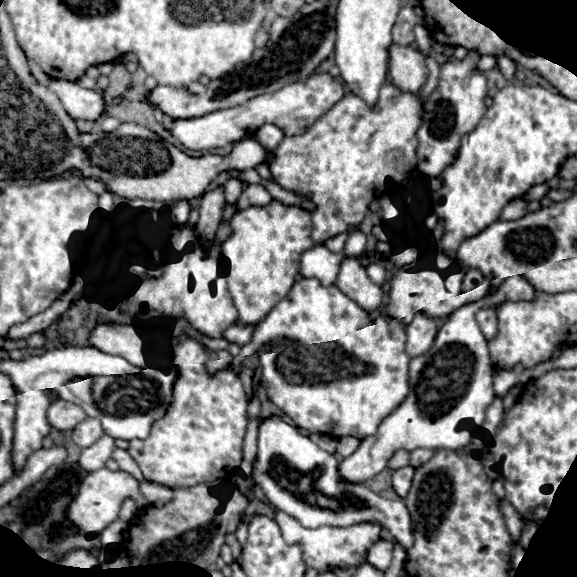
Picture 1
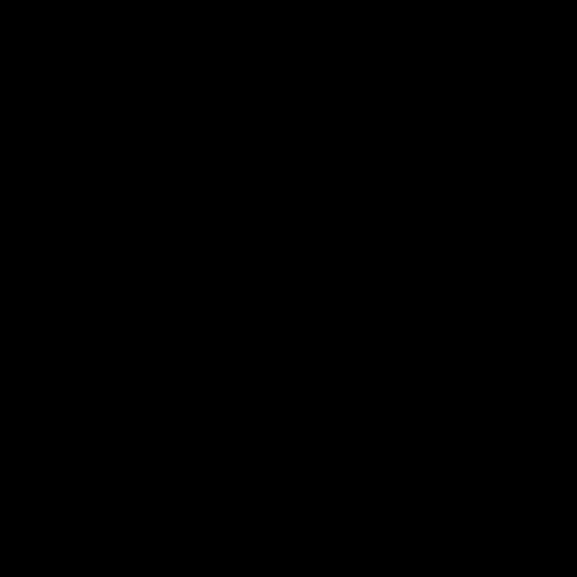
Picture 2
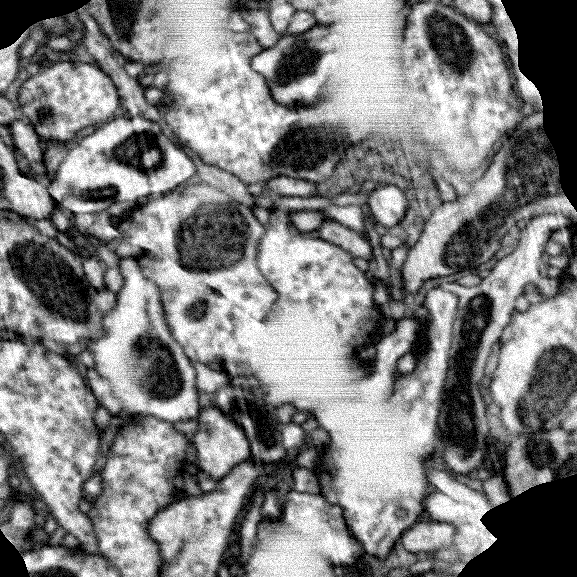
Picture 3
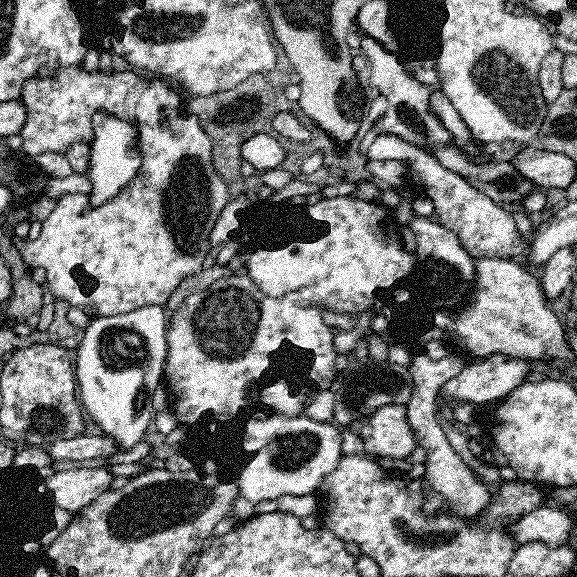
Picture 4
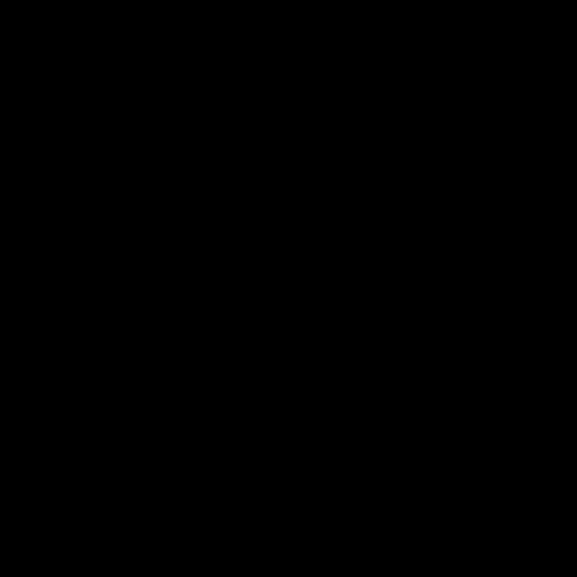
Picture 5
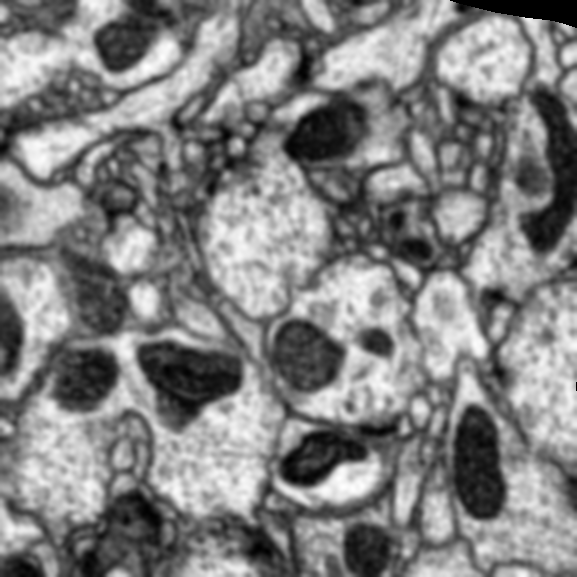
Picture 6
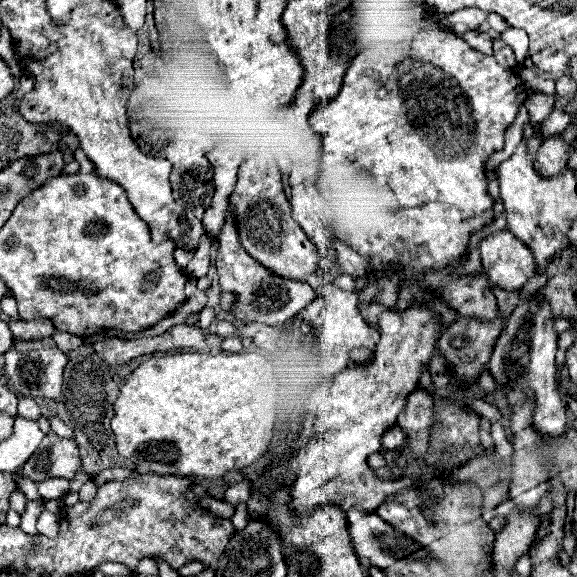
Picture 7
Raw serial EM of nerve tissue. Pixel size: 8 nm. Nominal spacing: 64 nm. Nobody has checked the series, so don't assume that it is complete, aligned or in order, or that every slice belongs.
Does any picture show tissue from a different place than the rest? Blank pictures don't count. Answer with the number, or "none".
7

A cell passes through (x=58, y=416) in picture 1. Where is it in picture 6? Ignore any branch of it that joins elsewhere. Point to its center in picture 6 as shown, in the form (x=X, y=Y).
(x=123, y=455)

